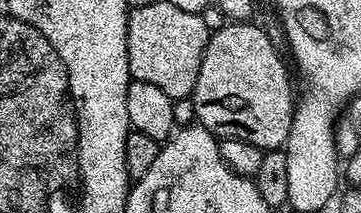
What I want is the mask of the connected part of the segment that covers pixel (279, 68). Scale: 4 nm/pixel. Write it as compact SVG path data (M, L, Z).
M228 21L224 27L213 30L202 57L202 69L198 69L198 85L194 85L191 97L196 110L195 122L220 139L250 141L250 145L258 145L264 152L283 148L290 137L294 95L288 67L280 54L281 48L273 45L259 22Z

